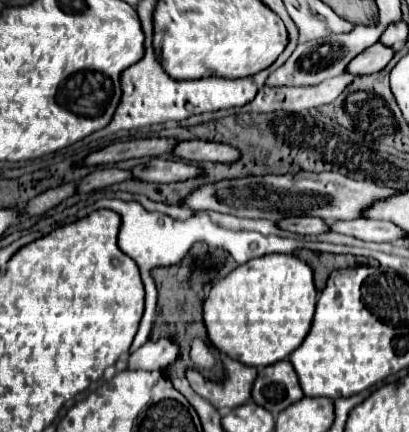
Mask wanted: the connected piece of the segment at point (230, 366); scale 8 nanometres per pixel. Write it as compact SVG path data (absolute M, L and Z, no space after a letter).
M224 357L224 379L220 383L208 381L194 369L186 369L186 379L190 387L210 401L218 411L230 411L250 401L250 387L258 375L256 367L242 365L230 357Z

